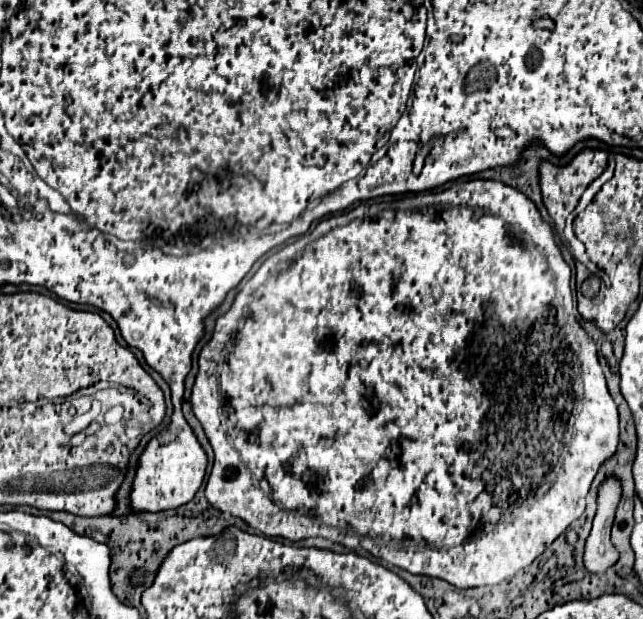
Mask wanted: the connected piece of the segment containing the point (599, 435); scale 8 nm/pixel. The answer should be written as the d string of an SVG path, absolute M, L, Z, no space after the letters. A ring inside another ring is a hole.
M474 178L474 180L466 180L466 182L456 182L442 192L424 192L424 196L416 194L416 196L406 196L402 200L406 200L406 202L394 200L394 202L380 202L380 204L370 204L370 206L360 204L344 214L330 216L330 218L322 220L312 230L312 234L308 232L308 234L300 236L296 242L286 244L282 250L278 250L276 254L266 258L266 262L258 268L258 272L250 278L250 282L240 290L232 308L222 318L218 318L210 342L200 352L200 358L198 358L200 370L196 376L198 390L192 390L192 398L190 398L192 410L194 410L196 418L200 420L200 424L204 426L204 432L212 444L212 450L214 450L214 466L212 466L212 472L210 472L210 478L206 484L206 498L214 508L218 508L222 512L228 510L234 516L240 516L242 520L246 520L254 530L262 532L264 536L282 536L288 540L321 536L336 542L342 537L342 530L354 530L350 534L370 534L372 538L378 538L376 546L364 544L364 548L368 548L376 558L380 556L382 560L388 560L394 566L400 566L408 572L442 578L442 580L454 584L456 588L500 584L502 580L506 580L506 578L514 576L516 572L520 572L522 568L526 568L574 520L578 520L582 516L582 512L586 508L586 494L590 490L590 484L592 484L600 464L606 458L610 458L616 450L616 444L618 444L618 408L616 408L616 402L612 400L612 396L606 388L606 380L604 380L602 368L600 368L598 358L596 358L596 344L594 344L594 340L590 340L586 336L584 328L580 326L580 322L576 318L570 287L571 268L564 262L560 248L554 242L554 234L552 234L550 224L542 220L540 212L536 210L534 202L528 196L524 196L520 190L506 186L498 180Z

